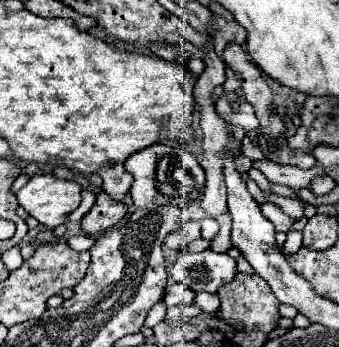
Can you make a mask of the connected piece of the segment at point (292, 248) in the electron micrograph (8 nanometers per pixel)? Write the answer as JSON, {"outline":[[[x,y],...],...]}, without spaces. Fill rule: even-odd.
{"outline":[[[291,230],[291,232],[287,232],[287,242],[283,244],[282,252],[284,255],[289,256],[291,252],[297,252],[299,248],[301,248],[301,232],[295,232],[295,230]]]}

